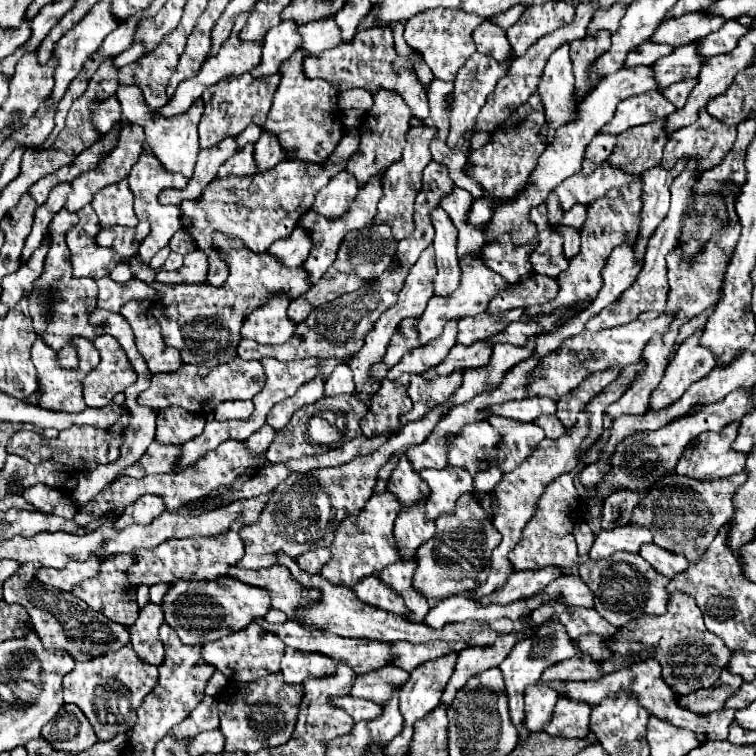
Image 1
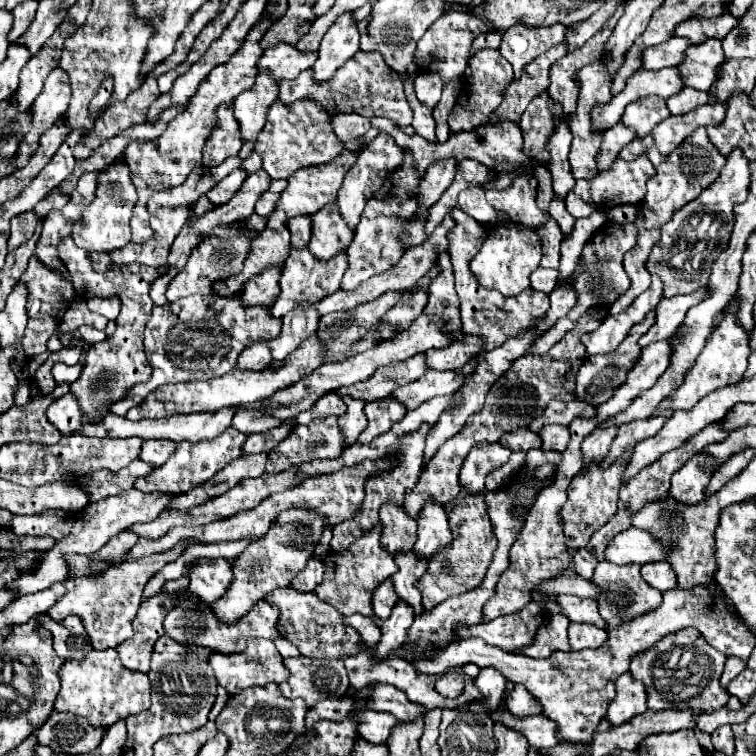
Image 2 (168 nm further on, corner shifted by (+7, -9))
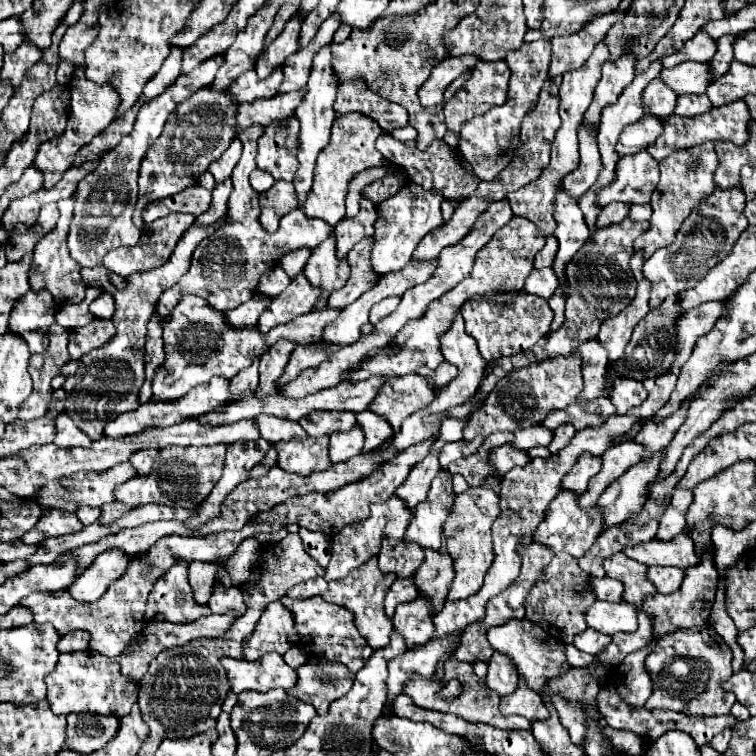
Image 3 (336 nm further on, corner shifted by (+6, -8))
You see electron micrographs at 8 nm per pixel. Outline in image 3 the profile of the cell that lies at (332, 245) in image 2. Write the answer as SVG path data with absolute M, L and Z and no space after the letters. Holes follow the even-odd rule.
M334 231L328 235L328 239L318 245L316 249L312 249L310 259L304 267L304 273L308 277L308 281L312 285L318 285L324 289L322 301L316 303L314 309L322 309L326 307L326 299L334 289L340 289L350 273L348 261L346 259L338 259L336 255L336 247L334 247Z

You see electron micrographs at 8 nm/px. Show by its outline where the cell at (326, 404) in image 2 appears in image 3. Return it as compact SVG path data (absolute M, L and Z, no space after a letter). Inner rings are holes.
M310 411L310 415L302 417L298 423L308 435L320 437L352 429L356 425L356 415L350 411Z

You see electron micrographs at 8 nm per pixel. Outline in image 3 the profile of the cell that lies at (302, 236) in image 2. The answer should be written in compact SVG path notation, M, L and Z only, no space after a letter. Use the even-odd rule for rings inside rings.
M254 125L254 127L246 127L246 131L238 133L238 139L242 141L244 149L242 149L242 157L232 173L234 191L228 201L228 225L220 227L214 235L210 235L210 239L206 239L206 241L202 241L202 245L198 245L198 249L192 255L190 271L174 287L170 287L170 291L162 293L162 297L158 299L158 305L156 305L162 319L166 319L170 315L174 305L186 293L204 297L214 309L218 309L222 313L246 303L256 291L258 277L266 269L278 265L280 257L284 257L290 251L302 249L302 247L316 247L332 231L332 227L326 221L308 217L301 208L296 208L286 214L280 220L279 230L275 233L268 233L262 227L258 193L252 191L252 185L248 181L250 173L256 169L256 143L258 143L258 137L262 135L262 131L264 131L264 127ZM214 237L222 239L222 243L214 243Z

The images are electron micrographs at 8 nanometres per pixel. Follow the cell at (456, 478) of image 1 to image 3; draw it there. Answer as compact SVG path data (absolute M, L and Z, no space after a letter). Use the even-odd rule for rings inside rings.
M424 551L424 563L412 575L416 587L430 597L434 603L434 613L442 609L444 597L454 579L454 561L442 551Z

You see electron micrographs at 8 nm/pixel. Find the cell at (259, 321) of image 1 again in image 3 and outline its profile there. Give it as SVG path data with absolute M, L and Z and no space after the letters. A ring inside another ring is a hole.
M256 357L250 367L242 369L230 381L230 391L232 391L232 399L230 401L238 401L238 399L244 399L244 397L254 393L254 389L258 387L258 363L260 363L260 359Z

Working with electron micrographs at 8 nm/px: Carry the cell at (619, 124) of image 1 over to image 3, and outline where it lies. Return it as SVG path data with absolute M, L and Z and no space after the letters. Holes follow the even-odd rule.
M654 79L642 93L642 103L648 113L658 119L666 119L676 107L676 95L660 79Z

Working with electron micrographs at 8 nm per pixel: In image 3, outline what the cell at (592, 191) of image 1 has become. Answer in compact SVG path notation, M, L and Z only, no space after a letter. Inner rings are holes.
M646 151L624 155L618 161L614 181L598 191L598 207L612 201L624 203L648 203L658 185L658 161Z

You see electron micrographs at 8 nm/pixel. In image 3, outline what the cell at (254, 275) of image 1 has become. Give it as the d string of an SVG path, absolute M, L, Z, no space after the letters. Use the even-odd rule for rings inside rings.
M184 295L180 299L170 319L166 319L162 327L162 341L166 361L156 369L152 381L152 399L162 401L174 401L212 377L232 379L240 369L248 367L254 357L260 357L268 349L266 335L262 335L258 327L242 327L242 331L236 327L226 327L224 313L206 307L206 299L198 295Z

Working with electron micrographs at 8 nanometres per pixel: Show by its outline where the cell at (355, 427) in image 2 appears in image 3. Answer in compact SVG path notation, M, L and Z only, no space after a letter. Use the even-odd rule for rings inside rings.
M356 427L338 435L330 435L330 459L332 463L338 461L348 461L354 455L362 453L362 445L364 445L364 435L362 429Z

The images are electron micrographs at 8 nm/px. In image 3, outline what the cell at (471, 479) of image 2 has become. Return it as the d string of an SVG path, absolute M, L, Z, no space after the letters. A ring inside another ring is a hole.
M502 445L502 447L496 447L496 449L490 449L490 455L488 455L488 463L500 473L504 475L506 471L510 471L512 467L524 467L528 463L528 455L526 451L518 451L514 449L512 445Z

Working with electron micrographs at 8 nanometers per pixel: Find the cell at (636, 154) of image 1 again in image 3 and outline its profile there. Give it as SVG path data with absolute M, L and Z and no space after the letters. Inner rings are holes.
M734 101L734 103L726 103L722 107L712 107L708 113L698 115L698 117L678 117L678 115L670 115L670 119L664 121L664 129L662 135L650 145L646 147L646 151L654 157L654 159L664 159L668 155L668 151L678 151L678 149L686 149L686 147L694 147L694 145L704 145L708 141L716 141L716 139L726 139L732 141L734 145L744 145L748 139L748 131L746 125L750 121L750 113L744 101Z

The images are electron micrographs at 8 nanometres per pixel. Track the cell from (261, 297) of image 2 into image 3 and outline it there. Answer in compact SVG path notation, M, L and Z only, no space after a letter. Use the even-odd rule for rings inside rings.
M254 297L248 303L242 303L242 307L236 307L234 311L226 311L226 321L232 327L248 327L258 323L258 315L270 307L272 297Z

